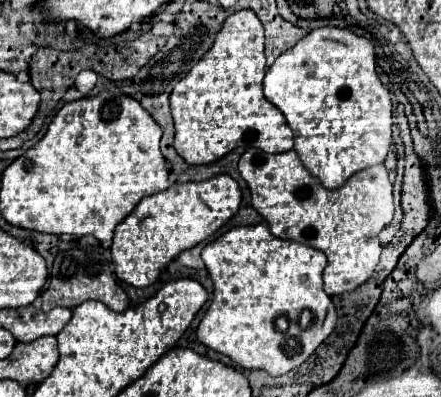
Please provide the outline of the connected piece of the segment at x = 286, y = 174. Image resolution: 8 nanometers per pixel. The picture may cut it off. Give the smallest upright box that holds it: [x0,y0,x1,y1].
[239,149,393,295]

